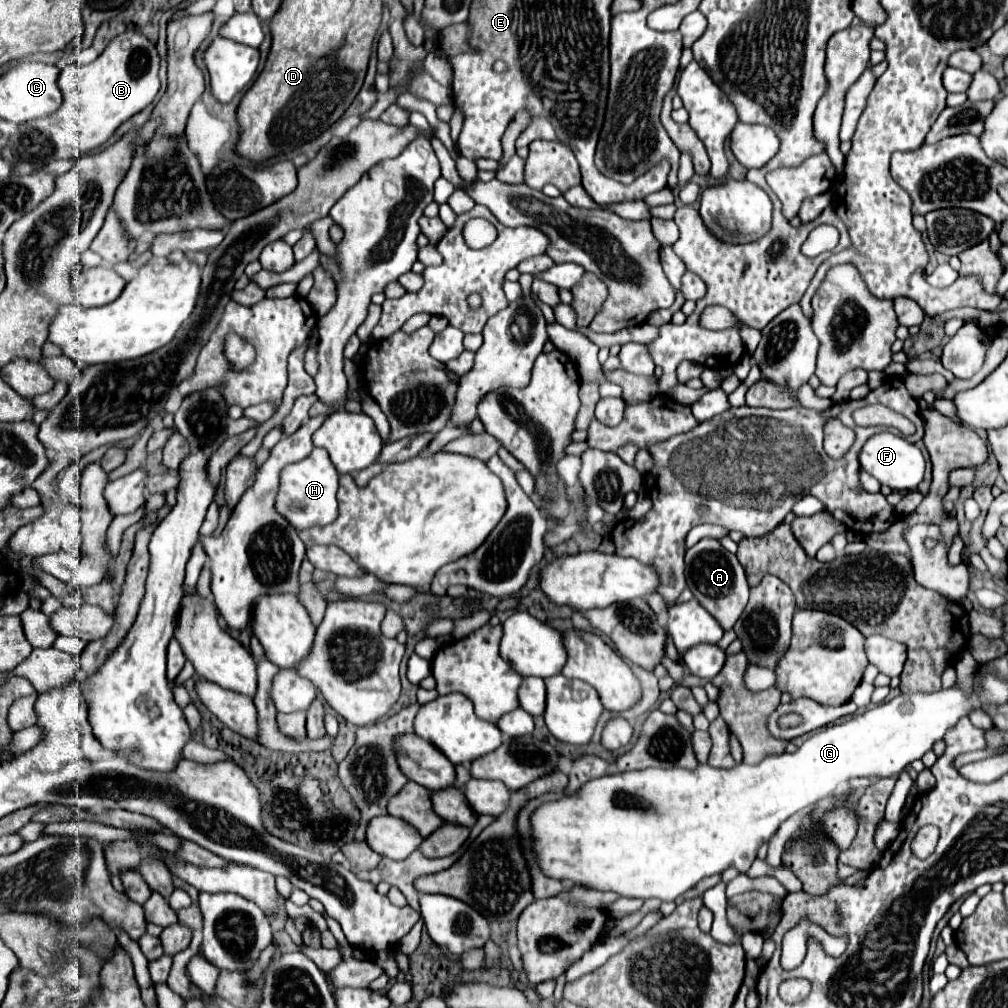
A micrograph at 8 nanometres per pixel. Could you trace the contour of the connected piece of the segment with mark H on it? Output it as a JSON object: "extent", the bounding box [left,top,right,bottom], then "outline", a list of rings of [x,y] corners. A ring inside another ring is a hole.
{"extent":[277,449,339,529],"outline":[[[313,449],[309,457],[299,463],[287,465],[281,471],[281,487],[277,495],[277,511],[295,527],[307,529],[315,525],[329,525],[339,517],[339,503],[337,503],[337,487],[339,487],[339,473],[333,467],[329,453],[325,449]]]}

